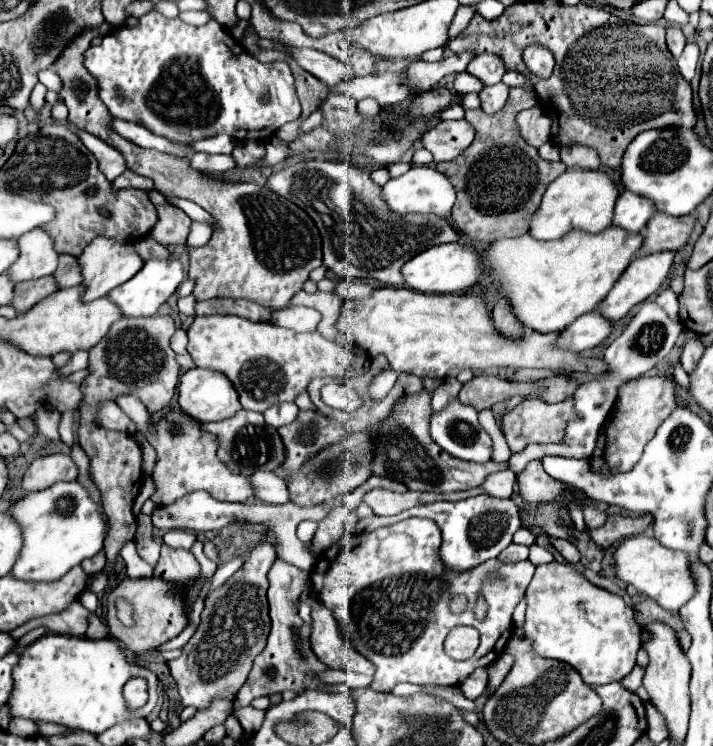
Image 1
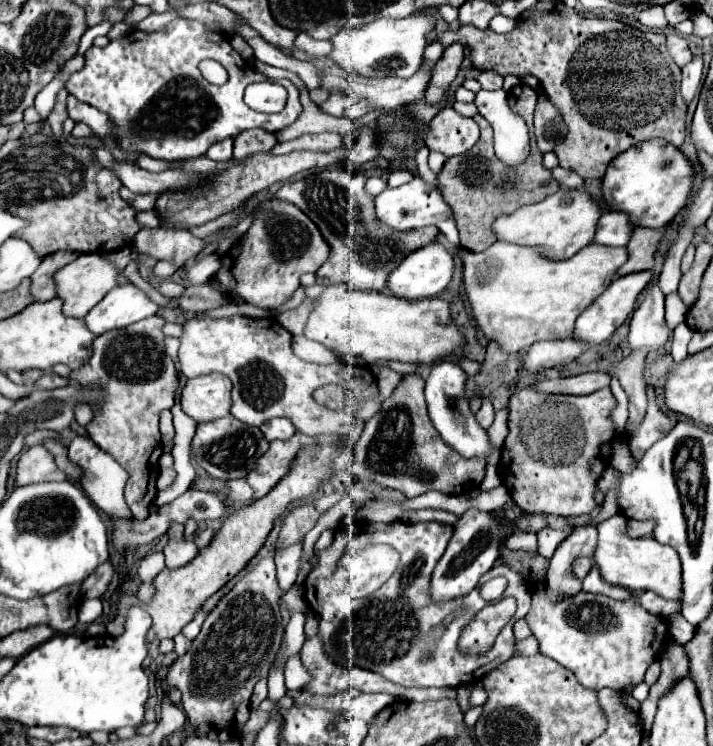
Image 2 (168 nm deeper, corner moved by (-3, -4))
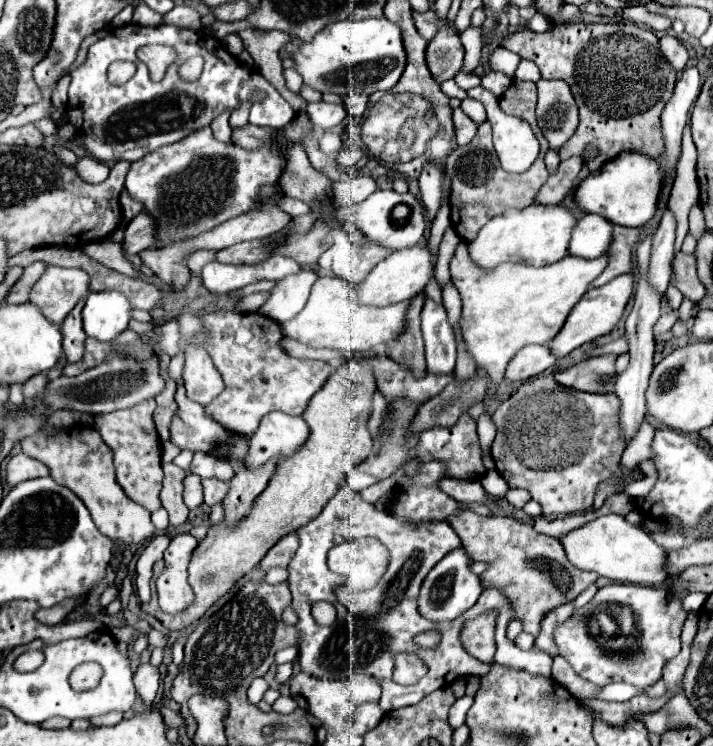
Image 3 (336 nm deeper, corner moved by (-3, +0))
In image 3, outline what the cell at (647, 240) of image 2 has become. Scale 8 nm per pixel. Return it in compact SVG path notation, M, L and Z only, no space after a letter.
M614 226L614 230L612 230L612 244L610 244L610 248L606 252L608 266L592 282L592 286L602 286L602 284L610 282L612 278L632 270L632 248L638 242L638 238L640 238L640 232L636 228Z

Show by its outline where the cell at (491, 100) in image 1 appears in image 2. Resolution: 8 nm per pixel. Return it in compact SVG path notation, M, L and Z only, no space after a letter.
M480 90L474 104L478 112L494 128L494 150L496 156L510 168L524 162L528 148L528 128L520 116L516 116L506 100L506 90Z

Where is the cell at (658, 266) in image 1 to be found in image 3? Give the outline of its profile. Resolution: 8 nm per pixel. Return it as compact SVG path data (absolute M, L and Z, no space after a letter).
M622 274L622 276L614 278L612 282L600 286L600 288L590 288L582 296L582 300L570 310L570 314L568 314L562 330L558 332L558 336L554 340L550 340L550 344L548 344L550 354L554 358L564 358L574 348L608 334L618 324L618 320L622 318L622 312L626 308L630 294L632 294L632 274Z

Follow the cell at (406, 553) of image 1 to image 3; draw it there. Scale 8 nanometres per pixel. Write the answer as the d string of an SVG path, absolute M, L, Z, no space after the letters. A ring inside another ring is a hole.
M342 486L338 494L324 506L324 510L310 520L306 526L298 528L298 550L294 558L288 564L288 588L292 594L292 610L298 616L296 628L298 628L298 664L300 670L308 676L322 678L322 680L342 680L350 674L368 674L382 682L386 694L380 700L382 712L398 710L404 706L418 704L426 694L430 694L436 688L450 686L458 676L484 676L492 664L480 662L474 656L470 656L462 644L460 644L460 630L462 626L490 610L496 610L498 616L498 628L496 628L496 664L508 666L514 670L524 670L534 676L550 676L552 658L548 654L532 650L520 650L514 642L506 638L508 622L512 620L512 608L508 608L508 600L496 590L484 590L476 606L472 606L464 616L452 620L452 622L430 622L416 612L416 596L420 590L420 584L424 576L438 564L440 558L444 558L450 550L456 550L462 546L458 534L452 530L448 522L434 522L434 524L422 524L422 526L410 526L402 520L396 520L394 516L388 516L386 512L376 512L376 508L362 500L358 492L354 492L350 486ZM356 538L378 538L390 552L390 564L380 578L380 582L358 594L358 604L354 604L354 610L346 610L340 606L338 620L332 626L318 626L314 618L310 616L310 606L314 602L326 602L326 584L336 584L336 574L332 574L326 566L328 550L342 542L342 540L356 540ZM426 630L440 632L442 640L438 648L418 648L414 642L414 636ZM396 652L416 652L422 660L428 664L428 674L414 684L414 698L398 698L406 692L404 686L392 684L392 656Z

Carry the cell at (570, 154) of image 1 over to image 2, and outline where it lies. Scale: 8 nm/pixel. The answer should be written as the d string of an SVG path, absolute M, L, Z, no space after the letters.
M556 166L556 168L552 170L552 174L554 174L554 178L560 182L560 186L568 186L568 188L584 188L584 178L582 178L580 174L568 170L568 168Z

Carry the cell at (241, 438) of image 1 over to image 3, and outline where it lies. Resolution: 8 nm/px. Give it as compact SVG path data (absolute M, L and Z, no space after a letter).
M180 382L176 386L176 396L174 398L176 398L178 410L176 410L176 416L172 418L172 424L170 424L170 442L172 444L176 444L182 450L190 450L190 452L198 452L198 450L214 452L216 456L228 458L232 464L240 464L242 462L242 458L248 452L248 438L232 434L232 432L220 428L220 424L216 424L214 420L208 420L204 416L204 408L198 402L188 400L186 388Z

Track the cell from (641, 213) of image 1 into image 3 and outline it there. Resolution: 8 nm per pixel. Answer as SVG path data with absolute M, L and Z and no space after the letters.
M596 214L582 216L572 230L568 254L580 256L580 258L604 256L608 250L608 244L612 242L612 228L614 226L608 224L602 216L596 216Z

